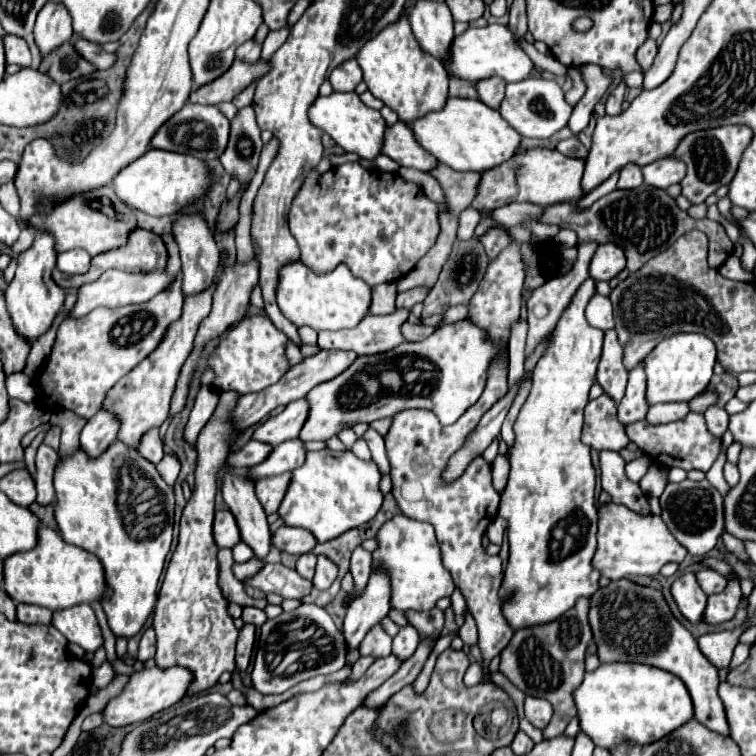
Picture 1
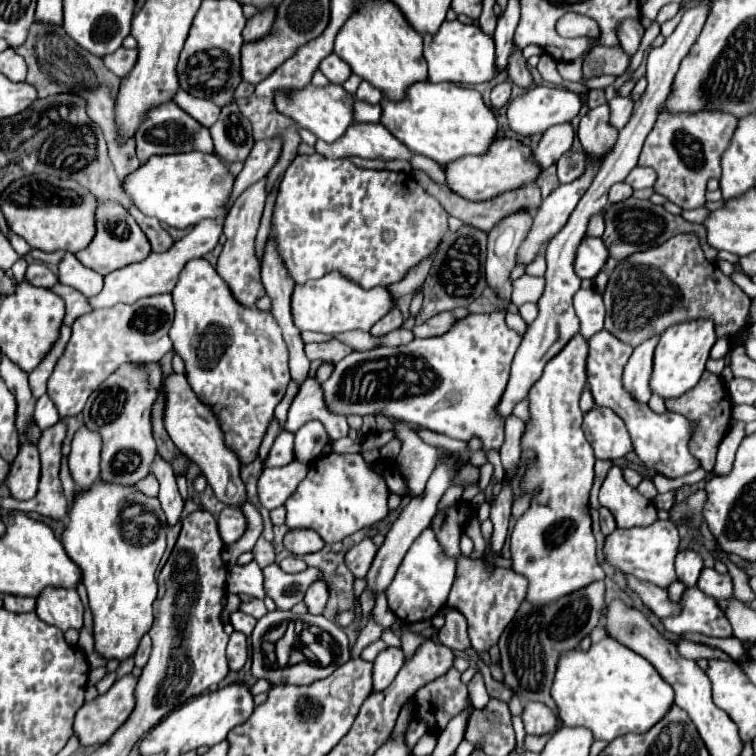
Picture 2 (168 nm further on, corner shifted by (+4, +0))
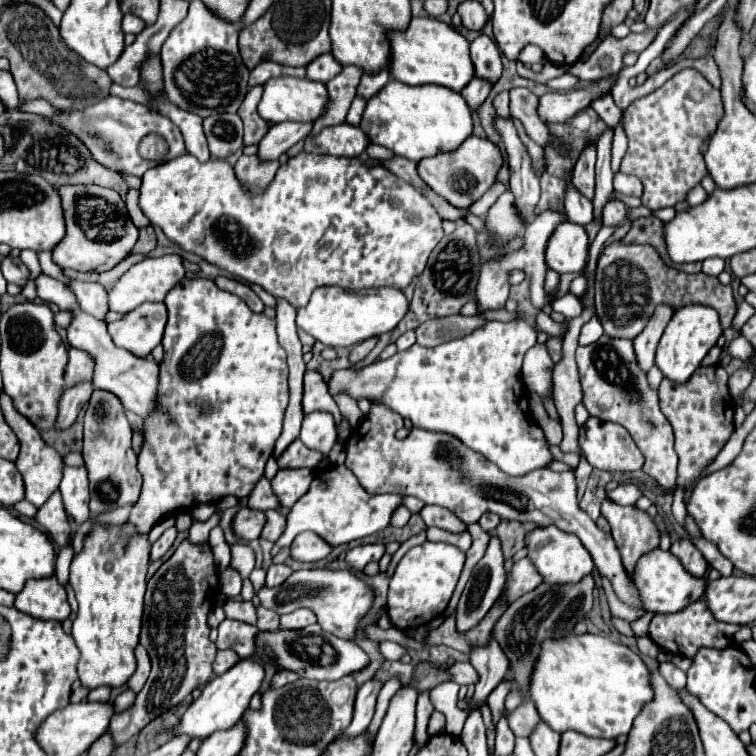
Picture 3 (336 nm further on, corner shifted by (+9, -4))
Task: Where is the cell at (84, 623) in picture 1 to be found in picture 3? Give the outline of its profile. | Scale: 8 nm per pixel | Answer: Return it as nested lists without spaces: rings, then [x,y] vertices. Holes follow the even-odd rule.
[[[55,576],[41,578],[39,582],[27,582],[27,586],[23,586],[15,596],[15,608],[33,618],[57,622],[63,622],[71,612],[65,588]]]

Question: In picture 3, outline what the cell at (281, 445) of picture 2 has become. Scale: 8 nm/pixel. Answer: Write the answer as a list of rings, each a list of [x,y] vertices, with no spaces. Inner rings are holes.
[[[295,440],[279,458],[279,468],[315,468],[323,458],[319,450],[311,450],[303,446],[301,440]]]

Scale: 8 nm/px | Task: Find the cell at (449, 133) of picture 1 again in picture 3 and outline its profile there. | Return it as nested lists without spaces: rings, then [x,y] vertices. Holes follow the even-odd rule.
[[[389,80],[373,98],[367,100],[359,128],[369,136],[371,142],[377,142],[391,152],[405,156],[413,162],[421,158],[435,156],[437,152],[449,152],[461,146],[473,132],[471,108],[465,98],[447,90],[445,86],[407,86],[397,80]]]

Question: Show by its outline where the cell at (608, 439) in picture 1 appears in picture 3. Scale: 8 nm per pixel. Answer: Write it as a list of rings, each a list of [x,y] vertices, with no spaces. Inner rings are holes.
[[[589,418],[579,429],[579,446],[593,468],[605,472],[635,472],[643,468],[643,454],[631,434],[613,422]]]

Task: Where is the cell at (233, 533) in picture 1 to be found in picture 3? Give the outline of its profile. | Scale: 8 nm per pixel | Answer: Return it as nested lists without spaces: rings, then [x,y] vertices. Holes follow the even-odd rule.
[[[241,508],[233,520],[233,530],[239,540],[255,540],[265,526],[265,512],[253,508]]]

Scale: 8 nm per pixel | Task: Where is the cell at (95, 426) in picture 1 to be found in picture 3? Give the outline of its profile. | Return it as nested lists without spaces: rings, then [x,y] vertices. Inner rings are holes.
[[[65,466],[59,492],[67,516],[71,516],[77,524],[87,522],[89,520],[89,480],[87,480],[85,466],[81,468]]]

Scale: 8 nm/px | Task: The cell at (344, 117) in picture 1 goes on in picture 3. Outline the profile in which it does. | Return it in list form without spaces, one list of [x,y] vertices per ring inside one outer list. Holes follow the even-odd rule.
[[[283,76],[283,78],[271,78],[263,84],[263,96],[259,102],[259,116],[269,120],[269,122],[313,122],[321,116],[323,108],[327,104],[327,88],[321,82],[313,82],[307,78],[293,78],[293,76]]]

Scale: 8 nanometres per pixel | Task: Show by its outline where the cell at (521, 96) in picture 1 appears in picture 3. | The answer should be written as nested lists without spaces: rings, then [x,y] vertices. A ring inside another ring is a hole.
[[[607,76],[587,88],[569,90],[569,92],[547,92],[539,98],[539,116],[547,124],[565,122],[571,116],[575,116],[579,110],[591,106],[591,102],[595,102],[597,98],[611,94],[611,88],[615,82],[617,82],[617,76]]]

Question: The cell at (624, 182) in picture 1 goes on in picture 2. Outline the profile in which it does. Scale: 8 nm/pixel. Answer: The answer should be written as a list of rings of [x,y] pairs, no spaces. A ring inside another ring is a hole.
[[[616,182],[616,186],[612,186],[612,190],[610,190],[608,202],[610,202],[610,204],[612,204],[612,202],[622,202],[622,200],[630,198],[632,192],[634,192],[634,190],[632,190],[630,186],[626,186],[626,182]]]

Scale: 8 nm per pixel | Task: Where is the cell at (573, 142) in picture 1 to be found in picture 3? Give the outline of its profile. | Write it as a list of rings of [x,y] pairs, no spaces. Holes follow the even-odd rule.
[[[571,176],[567,178],[567,198],[565,198],[565,210],[571,222],[585,226],[589,222],[593,222],[593,204],[583,198],[571,184]]]

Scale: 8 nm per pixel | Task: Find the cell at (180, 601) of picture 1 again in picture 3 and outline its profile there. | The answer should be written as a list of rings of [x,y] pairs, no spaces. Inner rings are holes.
[[[187,540],[179,544],[175,554],[153,574],[153,578],[147,582],[145,592],[145,612],[143,612],[143,626],[141,626],[141,644],[149,652],[151,658],[151,674],[145,684],[145,688],[137,694],[135,704],[121,714],[115,714],[111,718],[111,734],[115,738],[115,744],[127,742],[133,734],[137,734],[141,728],[145,728],[153,718],[167,712],[169,708],[183,702],[195,688],[205,686],[213,676],[213,660],[217,654],[215,644],[209,640],[209,626],[207,626],[207,614],[213,608],[213,602],[219,594],[219,576],[213,562],[211,548],[205,546],[193,546]]]

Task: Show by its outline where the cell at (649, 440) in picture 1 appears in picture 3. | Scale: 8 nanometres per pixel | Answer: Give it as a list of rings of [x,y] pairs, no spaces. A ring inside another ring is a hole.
[[[601,336],[599,342],[577,348],[577,368],[583,386],[583,404],[591,416],[623,424],[637,448],[645,456],[643,472],[655,478],[663,488],[673,488],[677,478],[677,454],[673,450],[673,430],[659,408],[657,390],[649,386],[647,374],[635,364],[633,340]]]

